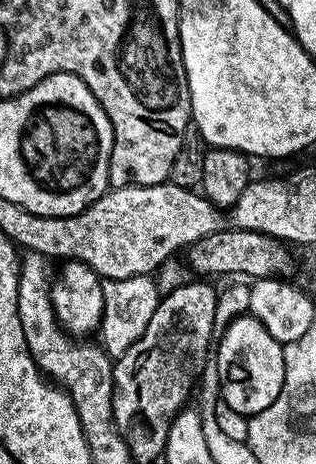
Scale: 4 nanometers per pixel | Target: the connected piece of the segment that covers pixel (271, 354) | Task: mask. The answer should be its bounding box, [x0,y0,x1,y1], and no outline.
[214,317,285,415]

